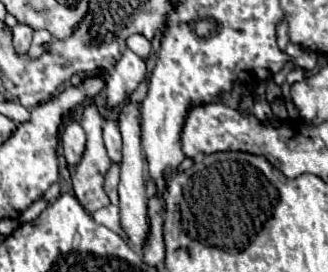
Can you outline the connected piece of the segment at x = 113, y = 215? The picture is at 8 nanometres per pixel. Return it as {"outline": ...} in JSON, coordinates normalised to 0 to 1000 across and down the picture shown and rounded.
{"outline":[[[302,768],[284,783],[284,805],[320,835],[332,835],[338,849],[363,857],[375,879],[387,879],[381,849],[369,842],[369,813],[363,813],[363,768]]]}

